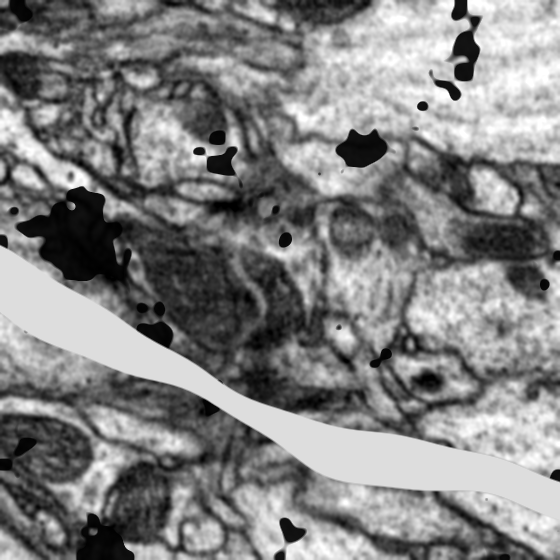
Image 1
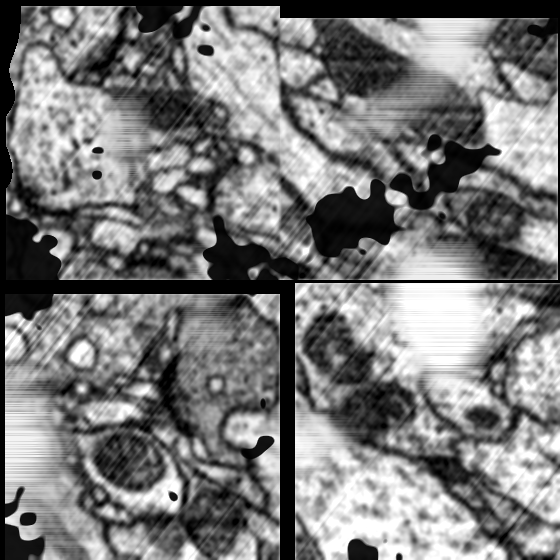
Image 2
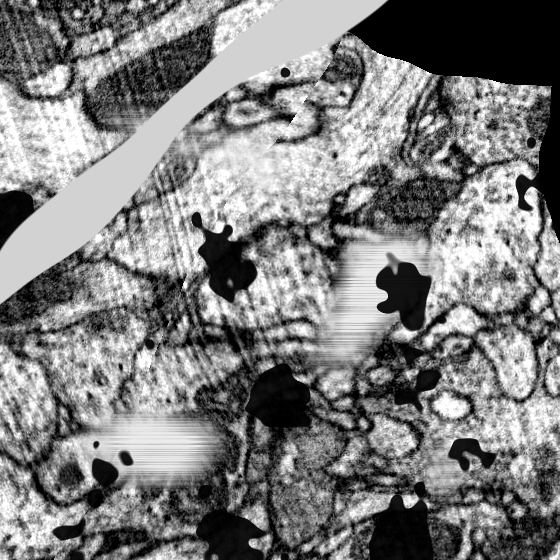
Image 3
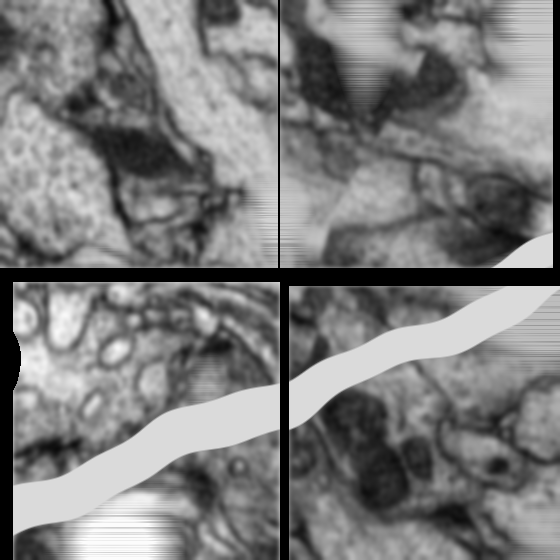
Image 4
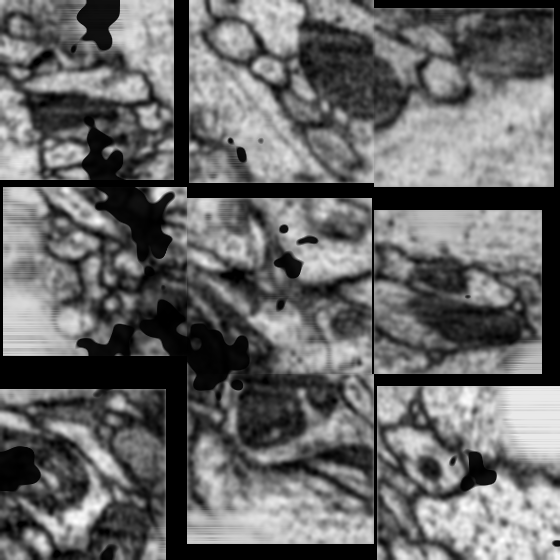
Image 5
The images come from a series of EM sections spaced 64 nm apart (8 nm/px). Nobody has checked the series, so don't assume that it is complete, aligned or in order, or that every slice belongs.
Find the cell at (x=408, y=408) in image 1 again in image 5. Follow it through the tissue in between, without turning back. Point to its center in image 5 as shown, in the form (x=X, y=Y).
(x=283, y=398)

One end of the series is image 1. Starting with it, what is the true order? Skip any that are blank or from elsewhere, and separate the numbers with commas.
1, 5, 3, 4, 2

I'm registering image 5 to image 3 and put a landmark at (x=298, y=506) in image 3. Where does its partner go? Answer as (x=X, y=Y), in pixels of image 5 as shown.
(x=144, y=451)

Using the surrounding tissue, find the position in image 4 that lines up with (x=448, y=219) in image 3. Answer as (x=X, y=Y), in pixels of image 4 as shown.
(x=87, y=167)

